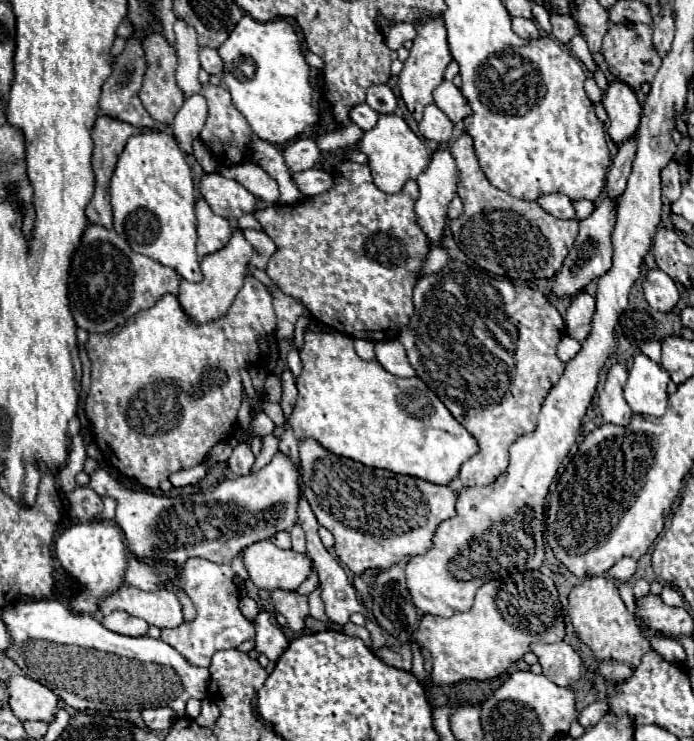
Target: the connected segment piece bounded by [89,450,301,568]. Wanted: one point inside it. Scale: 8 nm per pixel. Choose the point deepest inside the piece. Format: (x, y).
(217, 525)

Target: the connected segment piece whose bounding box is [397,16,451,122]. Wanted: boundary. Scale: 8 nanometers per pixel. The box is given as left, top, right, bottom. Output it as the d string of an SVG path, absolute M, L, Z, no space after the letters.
M437 16L435 20L417 28L417 38L413 40L411 54L405 60L405 66L403 66L403 70L399 74L399 82L397 82L401 98L405 100L409 112L413 114L413 118L417 122L423 118L423 108L433 102L433 90L443 80L445 68L449 66L449 62L451 62L451 52L449 52L447 38L445 38L445 24L443 24L443 18Z

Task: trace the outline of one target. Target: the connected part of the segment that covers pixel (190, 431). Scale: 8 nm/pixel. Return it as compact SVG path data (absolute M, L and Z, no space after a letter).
M247 276L231 308L219 320L195 324L181 308L175 294L165 294L155 306L137 312L121 328L109 334L91 334L87 354L91 360L91 390L85 404L93 438L107 464L135 478L139 484L157 490L161 480L183 468L201 464L209 450L229 438L243 402L239 368L251 368L255 354L261 354L259 340L271 336L277 318L267 288Z

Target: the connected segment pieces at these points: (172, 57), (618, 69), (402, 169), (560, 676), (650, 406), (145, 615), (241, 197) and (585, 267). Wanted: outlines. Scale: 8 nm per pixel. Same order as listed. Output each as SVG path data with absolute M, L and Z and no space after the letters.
M151 34L143 42L143 46L145 46L145 54L147 54L147 72L145 72L145 82L143 82L143 88L139 92L139 98L153 120L171 126L177 110L183 106L183 100L185 100L183 92L179 90L179 86L175 82L175 70L177 70L175 48L169 46L169 42L161 34Z
M609 22L609 30L601 44L601 54L605 56L609 72L633 90L639 90L643 82L651 82L661 66L661 58L659 58L659 54L655 54L651 34L653 34L651 24L633 24L633 22L613 24L613 22Z
M381 114L379 122L373 130L365 132L359 146L363 154L369 158L369 168L373 172L373 182L379 190L387 194L397 194L407 180L417 180L419 174L429 166L431 154L425 144L417 138L417 134L407 126L403 118L397 114Z
M567 642L531 644L531 652L539 658L543 674L559 686L571 686L581 676L581 658Z
M637 354L625 384L625 400L635 414L663 416L667 408L669 374L645 354Z
M123 586L99 604L101 616L107 616L113 610L125 610L131 616L143 618L147 624L159 628L175 628L183 622L181 602L169 588L145 592L133 586Z
M205 174L201 180L201 194L217 216L227 218L229 222L237 220L243 214L253 214L257 210L257 198L245 190L235 180L223 178L221 174Z
M605 198L593 214L579 220L579 236L575 240L575 246L569 250L561 270L555 274L555 282L551 288L551 294L561 298L571 298L579 294L587 284L601 278L611 268L611 256L613 256L613 244L611 244L611 232L615 226L615 202L611 198Z

